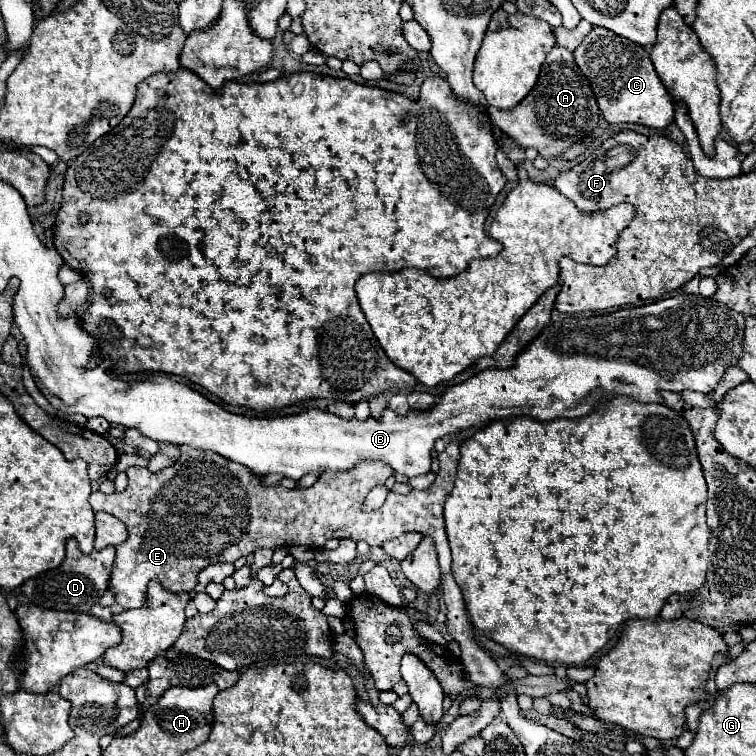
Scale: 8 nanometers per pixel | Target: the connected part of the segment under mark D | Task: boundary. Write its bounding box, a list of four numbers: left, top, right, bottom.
[23,538,115,612]

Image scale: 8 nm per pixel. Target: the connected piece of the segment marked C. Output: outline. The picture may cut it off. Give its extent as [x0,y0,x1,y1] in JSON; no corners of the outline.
[573,26,675,128]

